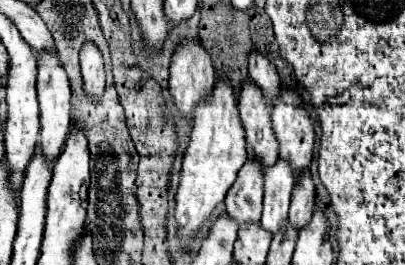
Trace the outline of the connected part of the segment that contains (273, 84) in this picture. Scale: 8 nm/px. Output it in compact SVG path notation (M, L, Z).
M253 48L249 52L249 76L259 84L259 88L263 90L263 96L267 102L271 102L273 98L279 96L279 74L275 64L261 54L257 48Z

